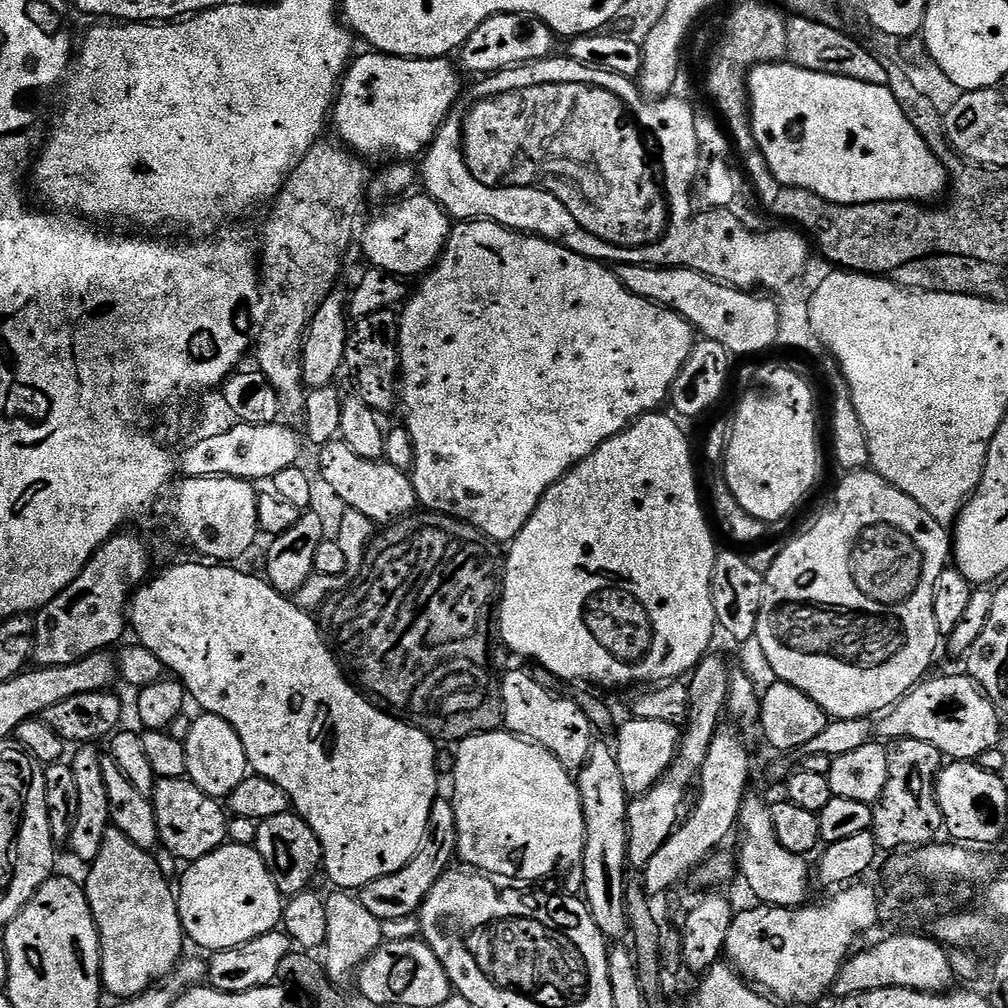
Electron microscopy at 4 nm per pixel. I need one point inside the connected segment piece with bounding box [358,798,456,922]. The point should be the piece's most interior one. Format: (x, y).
(402, 894)

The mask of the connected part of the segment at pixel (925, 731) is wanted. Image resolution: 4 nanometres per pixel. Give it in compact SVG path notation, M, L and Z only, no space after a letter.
M934 676L917 684L879 717L879 739L884 742L930 742L930 746L940 751L941 757L956 762L975 761L986 750L997 747L1001 743L1001 717L971 676Z

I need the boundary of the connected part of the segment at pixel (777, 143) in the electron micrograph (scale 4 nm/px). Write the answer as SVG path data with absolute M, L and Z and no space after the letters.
M781 62L772 64L757 64L747 73L746 83L748 85L748 107L752 114L752 129L754 138L778 182L785 188L805 188L822 198L826 198L835 204L870 204L882 203L887 200L911 200L913 202L932 202L935 196L940 196L949 187L948 169L940 163L926 146L922 134L910 126L910 118L902 114L902 106L898 106L898 98L884 84L871 84L870 82L858 82L854 78L842 78L841 76L831 76L822 74L814 70L800 68L791 62Z

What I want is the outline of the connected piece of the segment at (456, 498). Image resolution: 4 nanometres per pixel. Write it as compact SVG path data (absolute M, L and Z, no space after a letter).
M469 220L460 222L453 227L452 233L448 236L448 245L444 247L444 253L440 255L439 262L435 268L427 273L419 281L420 284L416 288L416 293L407 297L406 303L403 305L402 311L399 313L400 318L400 391L398 393L399 403L404 408L403 427L408 429L410 438L414 442L414 466L411 470L412 485L416 491L416 499L421 505L424 504L429 513L439 514L441 516L455 516L458 520L463 520L475 526L478 531L487 536L493 542L511 542L515 540L518 533L524 529L526 522L534 514L534 510L540 505L540 499L543 498L550 490L550 486L554 486L560 481L567 472L569 472L575 464L580 464L590 454L594 454L598 450L598 446L602 446L612 436L623 432L625 428L631 425L633 420L639 420L640 417L646 416L657 411L656 408L660 403L669 399L672 391L672 383L674 378L678 378L678 374L682 370L682 366L686 362L686 358L692 353L692 345L696 343L698 336L691 324L686 322L686 318L682 318L674 310L663 308L661 304L650 302L646 298L638 298L634 294L630 294L626 290L626 286L616 276L615 271L607 263L599 260L591 260L588 256L578 254L574 250L565 248L563 244L546 240L543 236L533 236L527 232L518 232L514 228L503 228L500 224L495 224L492 220Z

